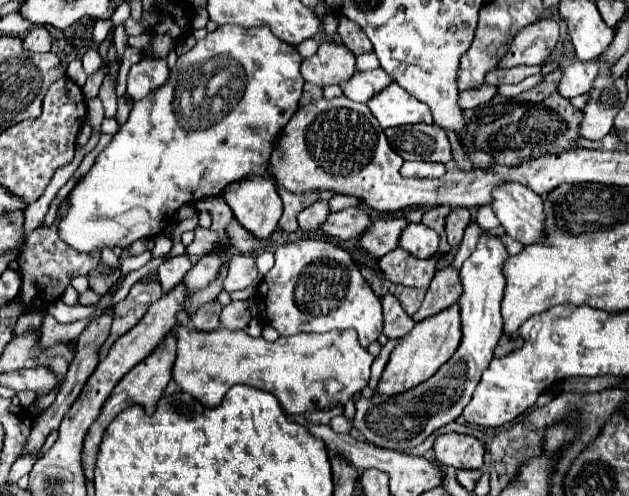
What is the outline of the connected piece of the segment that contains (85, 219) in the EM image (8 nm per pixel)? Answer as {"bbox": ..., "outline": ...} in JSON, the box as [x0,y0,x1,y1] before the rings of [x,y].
{"bbox":[59,24,303,252],"outline":[[[223,24],[219,26],[217,30],[209,32],[203,40],[197,40],[197,44],[179,56],[175,68],[171,70],[171,76],[169,80],[155,88],[149,96],[145,96],[143,100],[135,102],[133,108],[131,108],[131,114],[129,114],[129,120],[119,128],[119,132],[113,136],[113,142],[97,156],[93,168],[83,176],[83,180],[73,188],[73,192],[69,194],[69,210],[65,214],[65,218],[61,220],[59,224],[59,234],[61,238],[73,246],[75,250],[81,250],[81,252],[91,252],[95,248],[105,248],[105,246],[127,246],[139,238],[145,238],[145,236],[157,236],[161,234],[167,224],[171,220],[167,220],[169,216],[173,216],[183,204],[189,204],[189,202],[197,202],[201,198],[207,198],[207,196],[215,196],[215,194],[221,194],[223,188],[231,182],[237,182],[241,178],[247,178],[249,174],[263,174],[267,162],[269,162],[269,154],[273,150],[273,138],[279,134],[279,130],[289,122],[289,118],[295,114],[297,110],[297,102],[301,98],[301,90],[303,90],[303,76],[299,72],[301,68],[301,56],[297,52],[295,46],[291,44],[285,44],[281,42],[277,36],[271,34],[269,28],[241,28],[241,26],[235,26],[235,24]]]}

